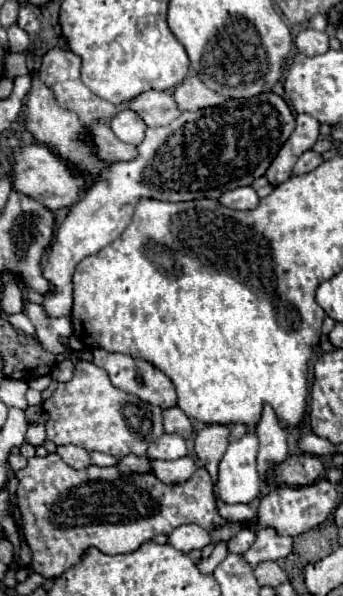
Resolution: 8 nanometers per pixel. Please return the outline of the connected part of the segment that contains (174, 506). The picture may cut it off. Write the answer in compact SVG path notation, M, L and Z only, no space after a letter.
M48 453L46 457L32 457L32 459L28 459L28 465L26 465L24 469L16 471L16 477L18 477L18 493L16 493L18 497L16 497L16 499L18 499L18 509L20 509L18 531L24 535L28 547L30 547L32 553L34 553L34 571L40 573L40 575L46 577L46 579L60 577L64 571L68 571L68 567L74 567L76 563L80 563L82 555L84 555L90 547L96 547L96 549L100 549L100 551L106 553L106 555L120 555L120 553L132 553L132 551L136 551L142 543L154 539L154 537L160 535L160 533L170 535L170 533L172 533L176 527L180 527L180 525L194 523L194 525L200 525L200 527L204 527L204 529L216 529L216 527L224 527L224 525L226 525L226 519L218 513L218 497L214 495L214 481L212 481L210 473L208 473L204 467L200 467L186 483L166 485L166 483L162 483L160 479L156 479L152 473L144 473L144 475L138 475L138 473L136 473L136 475L124 475L122 471L118 471L118 467L96 467L96 465L92 465L92 467L88 467L88 469L76 471L76 469L68 467L56 453Z

